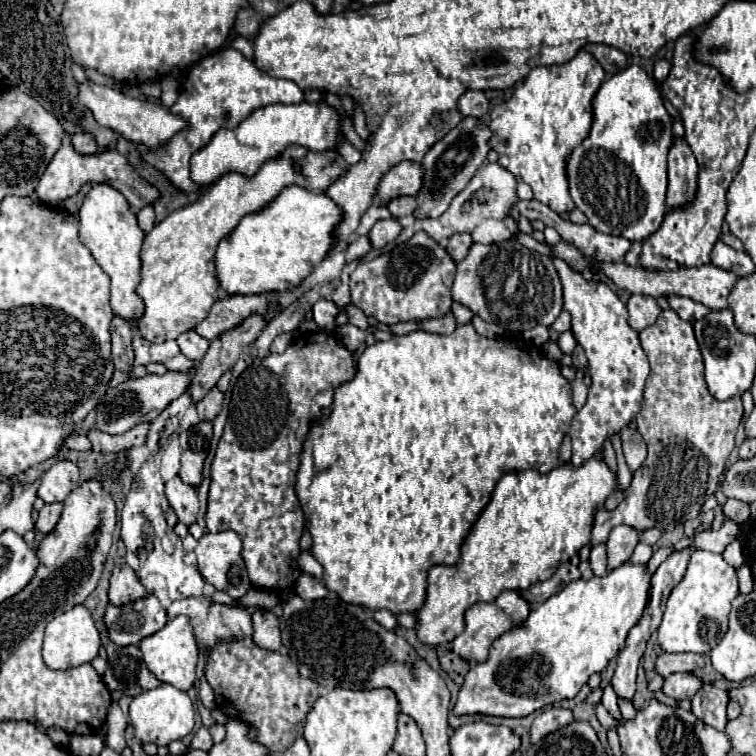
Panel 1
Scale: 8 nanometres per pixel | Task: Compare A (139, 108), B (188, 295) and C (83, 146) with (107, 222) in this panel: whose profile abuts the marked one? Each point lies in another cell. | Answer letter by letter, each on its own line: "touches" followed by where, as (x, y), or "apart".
A: apart
B: touches (140, 281)
C: apart

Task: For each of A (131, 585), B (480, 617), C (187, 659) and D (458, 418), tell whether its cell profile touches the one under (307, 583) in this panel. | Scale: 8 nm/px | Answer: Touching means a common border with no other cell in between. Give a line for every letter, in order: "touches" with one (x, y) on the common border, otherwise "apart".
A: apart
B: apart
C: apart
D: touches (325, 586)

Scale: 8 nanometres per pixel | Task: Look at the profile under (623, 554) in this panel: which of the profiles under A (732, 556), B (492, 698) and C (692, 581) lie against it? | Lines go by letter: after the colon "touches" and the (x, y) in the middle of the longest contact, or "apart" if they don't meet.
A: apart
B: touches (618, 566)
C: apart

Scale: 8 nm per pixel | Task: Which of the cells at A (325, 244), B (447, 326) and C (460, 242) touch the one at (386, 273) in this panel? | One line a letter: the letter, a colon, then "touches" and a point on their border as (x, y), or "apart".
A: apart
B: touches (435, 317)
C: touches (449, 253)

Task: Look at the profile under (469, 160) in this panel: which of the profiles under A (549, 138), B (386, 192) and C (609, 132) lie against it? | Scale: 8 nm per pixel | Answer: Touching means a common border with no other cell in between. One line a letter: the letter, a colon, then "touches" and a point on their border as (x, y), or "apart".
A: touches (490, 130)
B: touches (422, 178)
C: apart

